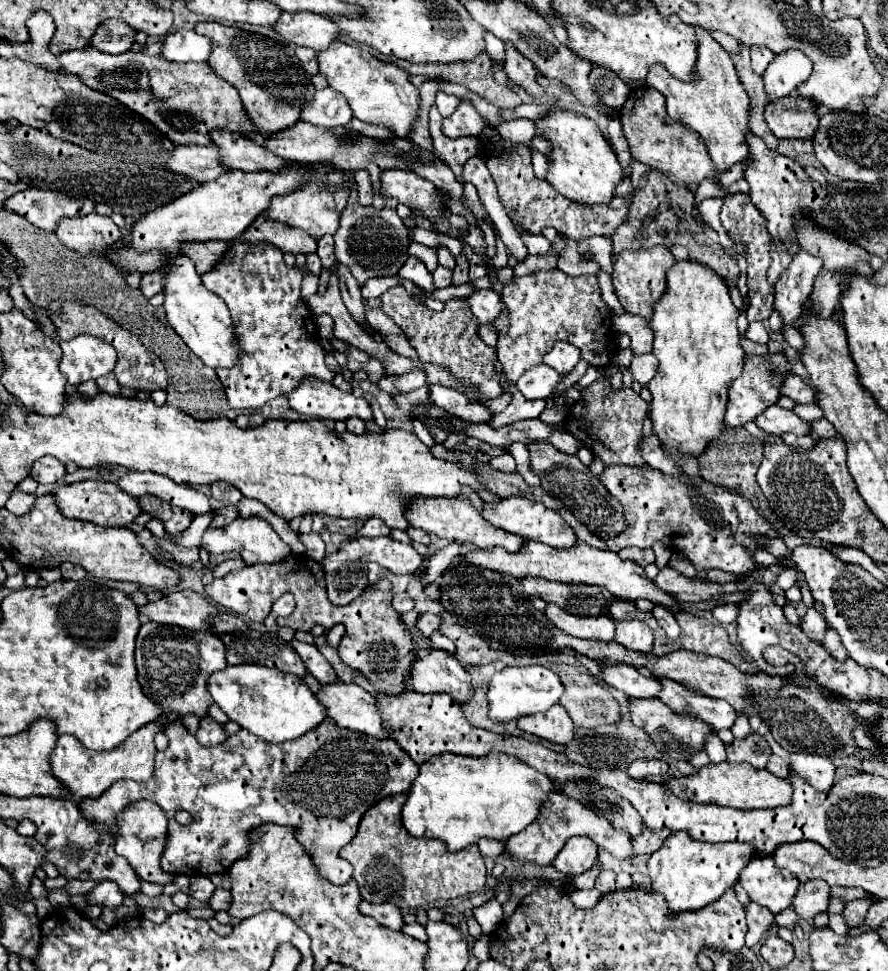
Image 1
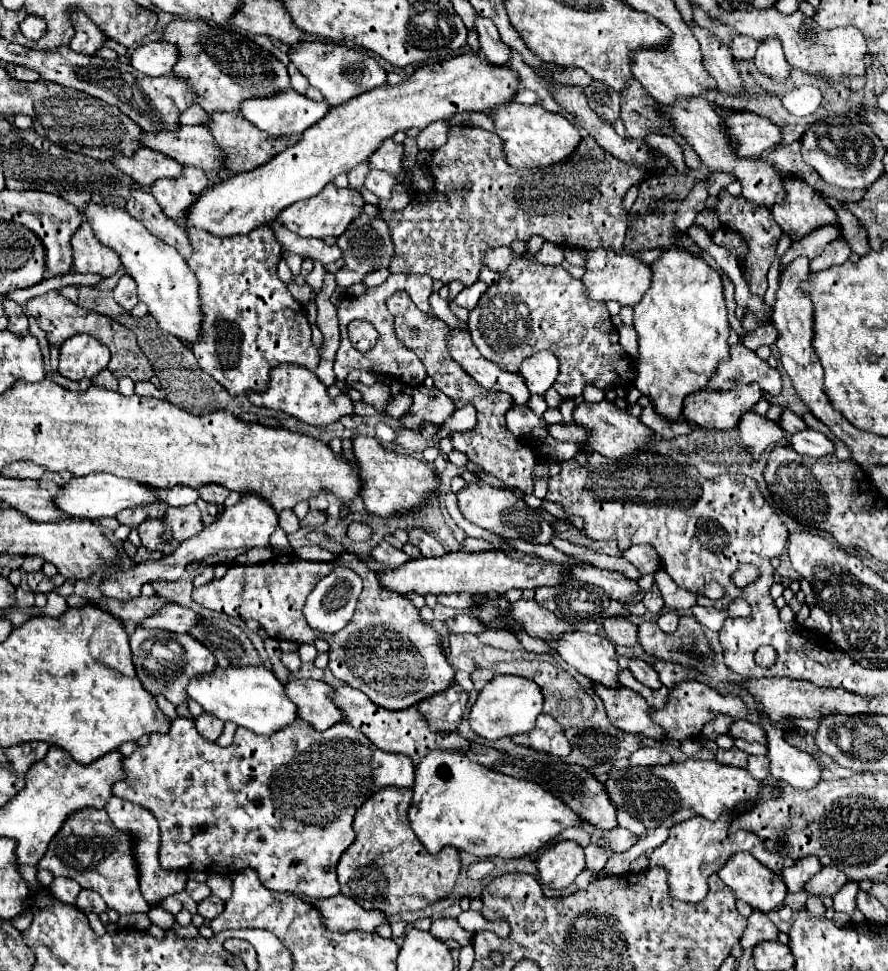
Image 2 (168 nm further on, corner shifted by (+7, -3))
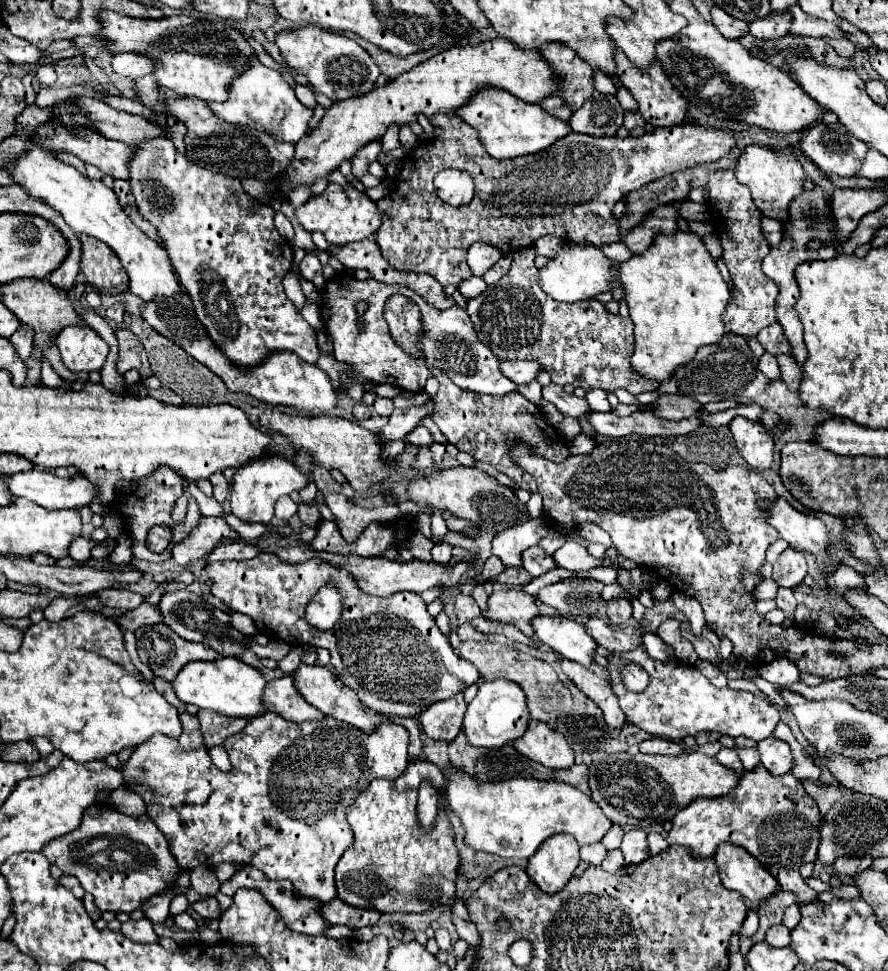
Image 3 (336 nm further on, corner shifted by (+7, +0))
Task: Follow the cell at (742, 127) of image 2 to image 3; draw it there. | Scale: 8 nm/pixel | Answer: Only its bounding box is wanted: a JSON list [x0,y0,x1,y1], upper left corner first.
[376,112,742,286]

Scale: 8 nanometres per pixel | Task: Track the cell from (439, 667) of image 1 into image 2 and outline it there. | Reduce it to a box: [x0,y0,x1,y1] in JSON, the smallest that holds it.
[418,683,468,731]

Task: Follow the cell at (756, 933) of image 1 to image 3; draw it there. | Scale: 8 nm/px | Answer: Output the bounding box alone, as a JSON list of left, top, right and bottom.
[766,924,790,948]

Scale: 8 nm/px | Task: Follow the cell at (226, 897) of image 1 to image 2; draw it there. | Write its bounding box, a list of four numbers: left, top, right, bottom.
[198,895,224,921]

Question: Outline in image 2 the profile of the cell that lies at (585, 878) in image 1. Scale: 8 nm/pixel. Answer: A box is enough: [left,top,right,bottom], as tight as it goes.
[586,843,608,873]

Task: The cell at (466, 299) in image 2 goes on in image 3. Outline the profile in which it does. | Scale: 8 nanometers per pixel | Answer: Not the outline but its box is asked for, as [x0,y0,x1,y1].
[460,276,486,298]

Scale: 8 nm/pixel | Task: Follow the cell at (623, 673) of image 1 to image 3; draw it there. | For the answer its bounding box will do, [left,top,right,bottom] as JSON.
[532,614,598,666]

